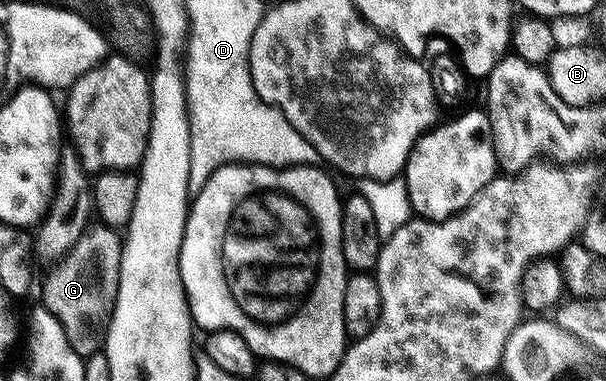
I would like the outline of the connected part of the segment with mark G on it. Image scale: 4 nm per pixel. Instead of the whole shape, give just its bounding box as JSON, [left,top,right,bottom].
[40,225,122,359]

